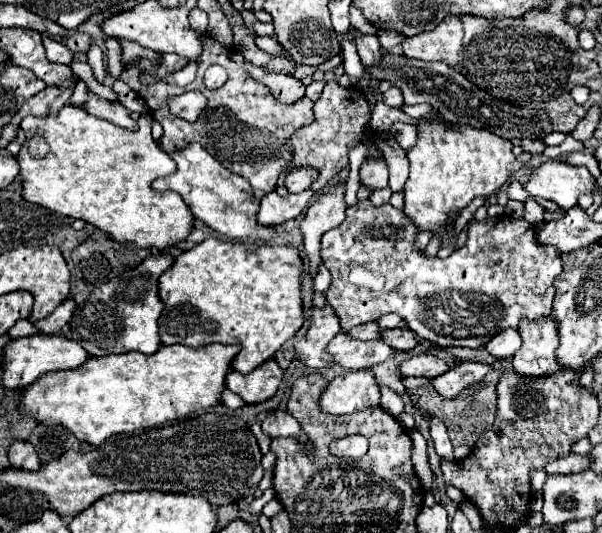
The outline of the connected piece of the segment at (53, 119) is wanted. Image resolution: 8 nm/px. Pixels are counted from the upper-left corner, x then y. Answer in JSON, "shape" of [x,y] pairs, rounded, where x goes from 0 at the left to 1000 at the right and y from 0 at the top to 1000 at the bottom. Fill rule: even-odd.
{"shape":[[[116,195],[96,214],[73,221],[43,218],[33,229],[43,266],[27,293],[37,330],[37,368],[53,383],[133,409],[179,435],[193,454],[219,454],[229,465],[262,469],[292,462],[319,435],[322,409],[299,364],[249,356],[252,338],[292,319],[289,300],[252,259],[252,227],[249,214],[234,216],[229,244],[219,248]],[[56,255],[70,255],[83,274],[73,296],[60,296],[47,281],[47,266]]]}

